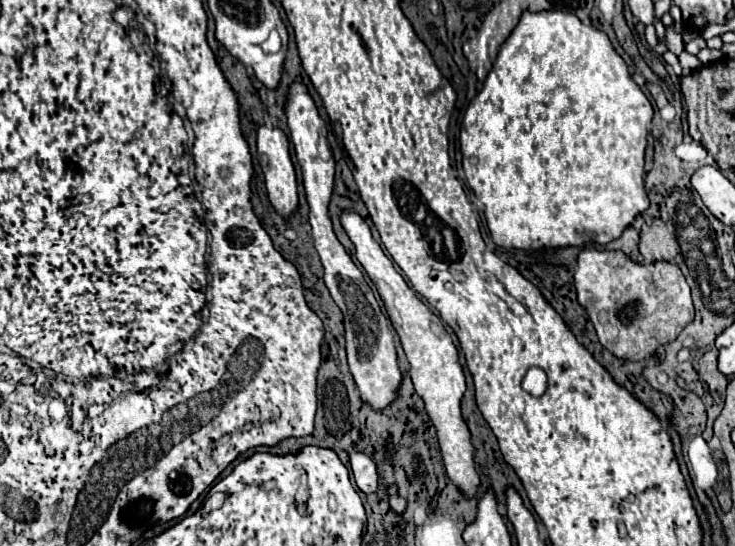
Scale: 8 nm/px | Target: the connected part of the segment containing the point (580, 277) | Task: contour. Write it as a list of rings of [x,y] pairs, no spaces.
[[[583,249],[577,257],[575,289],[579,303],[591,317],[601,345],[615,357],[629,361],[655,355],[657,347],[671,343],[695,315],[691,289],[677,265],[641,265],[631,261],[623,251]]]

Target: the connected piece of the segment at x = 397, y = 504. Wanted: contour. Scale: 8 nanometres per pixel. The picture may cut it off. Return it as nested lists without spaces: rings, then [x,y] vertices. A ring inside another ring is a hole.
[[[389,485],[389,487],[387,487],[387,493],[389,493],[389,505],[391,505],[391,511],[397,513],[397,515],[403,515],[403,513],[405,513],[405,507],[407,507],[407,501],[405,501],[405,497],[399,495],[397,485]]]

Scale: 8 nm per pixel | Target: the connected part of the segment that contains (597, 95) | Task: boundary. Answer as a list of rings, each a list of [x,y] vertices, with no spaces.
[[[525,11],[517,27],[501,45],[481,93],[477,93],[475,99],[469,103],[461,121],[461,135],[459,135],[465,179],[471,191],[475,193],[475,197],[485,205],[485,219],[493,241],[505,249],[541,249],[541,247],[591,245],[591,243],[605,245],[617,239],[633,223],[633,219],[649,207],[649,199],[643,183],[645,181],[643,165],[645,165],[645,147],[647,147],[651,119],[653,119],[653,107],[649,99],[645,97],[641,87],[633,81],[627,63],[621,59],[621,55],[617,55],[609,37],[603,31],[581,23],[579,17],[573,17],[571,13]]]

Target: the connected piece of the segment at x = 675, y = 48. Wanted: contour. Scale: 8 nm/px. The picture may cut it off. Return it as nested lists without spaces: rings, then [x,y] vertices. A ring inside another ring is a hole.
[[[674,24],[665,28],[665,30],[666,30],[666,34],[665,34],[666,43],[669,51],[679,56],[679,54],[684,48],[684,41],[682,38],[682,34],[679,34],[675,31]]]

